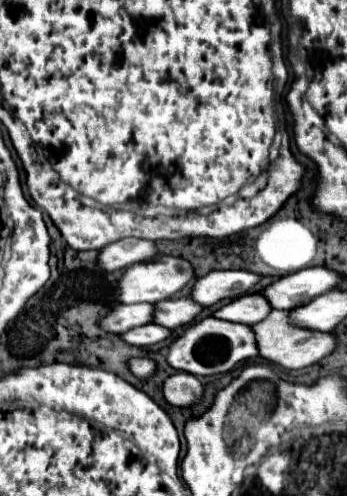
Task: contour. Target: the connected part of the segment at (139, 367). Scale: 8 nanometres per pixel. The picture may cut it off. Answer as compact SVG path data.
M130 358L128 368L136 378L150 378L150 376L156 374L158 364L150 358Z

